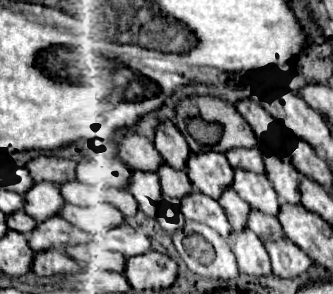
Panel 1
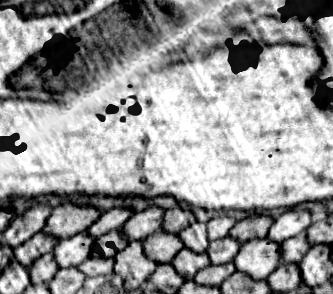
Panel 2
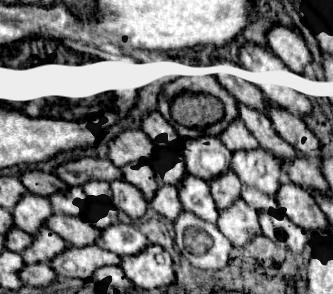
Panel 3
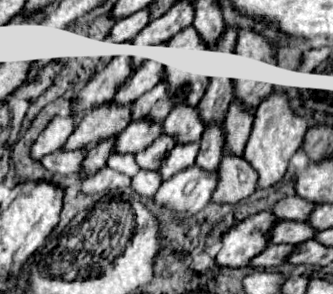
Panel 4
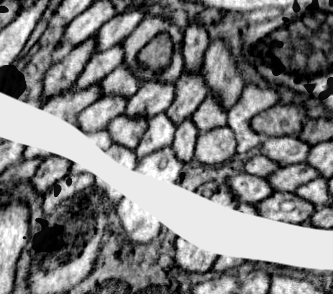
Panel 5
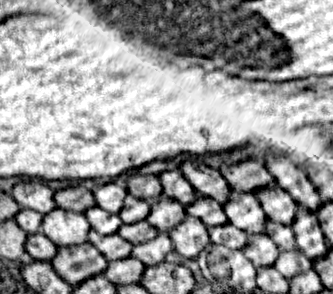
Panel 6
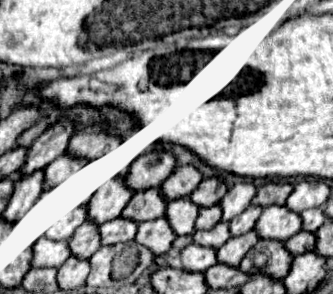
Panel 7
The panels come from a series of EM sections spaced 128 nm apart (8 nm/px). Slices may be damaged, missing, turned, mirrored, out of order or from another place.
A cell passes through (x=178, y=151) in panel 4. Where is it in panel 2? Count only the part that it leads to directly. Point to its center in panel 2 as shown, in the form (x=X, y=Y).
(x=95, y=266)

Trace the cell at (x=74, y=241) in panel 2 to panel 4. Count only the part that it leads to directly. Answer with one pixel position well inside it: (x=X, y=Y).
(x=185, y=122)

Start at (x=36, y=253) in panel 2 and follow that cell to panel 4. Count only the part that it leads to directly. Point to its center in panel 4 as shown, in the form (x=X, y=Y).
(x=156, y=105)

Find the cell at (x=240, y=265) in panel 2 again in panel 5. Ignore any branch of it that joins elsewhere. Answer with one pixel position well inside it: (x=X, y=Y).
(x=328, y=157)

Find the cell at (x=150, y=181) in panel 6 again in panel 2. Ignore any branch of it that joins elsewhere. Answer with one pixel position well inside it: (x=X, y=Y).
(x=176, y=219)

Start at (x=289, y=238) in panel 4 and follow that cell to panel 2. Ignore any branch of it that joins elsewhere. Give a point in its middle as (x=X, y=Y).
(x=166, y=278)

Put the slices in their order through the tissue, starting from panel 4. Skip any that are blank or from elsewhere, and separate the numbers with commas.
4, 5, 3, 1, 7, 6, 2

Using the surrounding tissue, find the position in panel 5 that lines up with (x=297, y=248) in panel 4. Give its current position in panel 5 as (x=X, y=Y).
(x=286, y=197)

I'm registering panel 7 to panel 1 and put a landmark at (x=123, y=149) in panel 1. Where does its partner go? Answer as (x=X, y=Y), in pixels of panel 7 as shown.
(x=216, y=154)

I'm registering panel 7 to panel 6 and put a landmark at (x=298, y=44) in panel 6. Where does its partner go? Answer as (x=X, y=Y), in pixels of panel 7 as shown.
(x=34, y=37)

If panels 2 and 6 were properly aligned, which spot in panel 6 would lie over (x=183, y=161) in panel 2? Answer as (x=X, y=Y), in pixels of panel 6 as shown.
(x=154, y=140)

